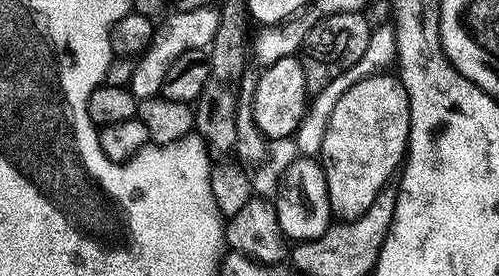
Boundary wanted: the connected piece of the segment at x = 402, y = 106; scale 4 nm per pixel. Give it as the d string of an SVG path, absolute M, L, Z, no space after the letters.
M380 73L357 81L357 85L353 85L349 93L343 94L337 105L333 105L333 113L329 113L329 125L325 129L325 141L321 141L318 158L321 160L328 185L331 214L336 220L357 219L369 209L382 187L392 182L393 176L400 170L407 153L407 138L410 135L409 97L403 82L394 74Z

